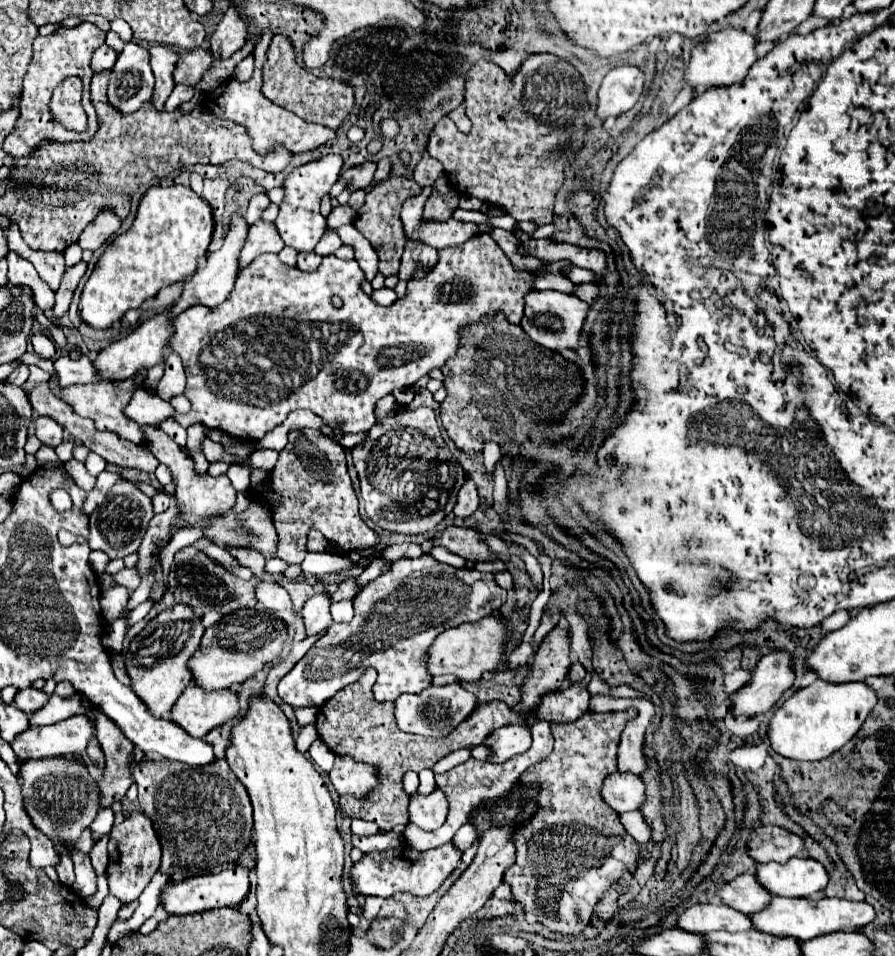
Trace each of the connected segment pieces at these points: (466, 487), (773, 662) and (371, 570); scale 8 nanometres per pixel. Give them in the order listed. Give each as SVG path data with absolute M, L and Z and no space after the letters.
M467 479L457 495L457 504L453 508L453 514L457 518L469 518L479 508L478 489L473 480Z
M769 652L761 656L751 672L749 682L731 698L729 714L733 718L753 718L771 710L795 680L791 662L789 652Z
M375 558L361 574L359 574L359 586L365 586L369 580L373 580L375 576L381 576L385 570L389 570L389 566L391 566L391 562L389 560L385 560L385 558Z

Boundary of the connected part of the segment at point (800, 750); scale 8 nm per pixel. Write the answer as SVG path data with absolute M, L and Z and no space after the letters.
M823 680L797 690L789 700L777 708L767 724L767 738L771 748L789 760L813 762L831 756L843 744L847 744L853 734L861 728L869 712L873 710L877 698L875 692L863 682L849 684L829 684Z

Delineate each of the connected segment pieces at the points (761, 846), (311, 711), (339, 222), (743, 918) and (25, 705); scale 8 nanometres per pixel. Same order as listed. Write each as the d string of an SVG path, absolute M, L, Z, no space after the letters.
M757 826L757 828L753 828L753 838L749 838L745 846L747 846L747 854L757 862L771 862L773 860L773 862L783 864L789 858L797 856L797 852L803 850L803 840L795 834L779 828L779 826Z
M297 708L295 710L295 718L297 718L301 728L307 726L307 724L313 724L315 716L317 716L317 708Z
M335 206L331 214L327 216L327 226L331 230L343 226L343 224L353 224L355 222L355 210L349 206Z
M693 904L679 914L677 928L691 934L707 934L711 930L735 933L750 930L753 924L747 914L723 904Z
M25 688L25 690L19 690L19 692L15 694L13 704L15 704L19 710L23 710L25 714L31 714L31 712L43 708L47 700L49 700L49 696L47 696L45 692L37 690L37 688Z

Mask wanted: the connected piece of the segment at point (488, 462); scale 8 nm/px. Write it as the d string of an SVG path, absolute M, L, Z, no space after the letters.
M485 442L485 444L483 444L483 458L485 458L485 468L487 468L487 472L493 474L495 464L501 460L499 444L495 444L495 442Z

